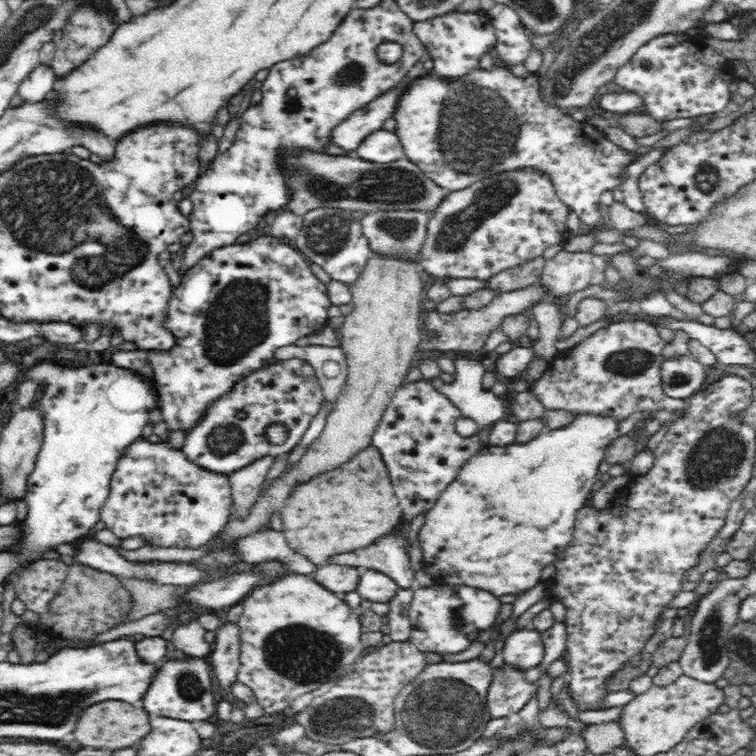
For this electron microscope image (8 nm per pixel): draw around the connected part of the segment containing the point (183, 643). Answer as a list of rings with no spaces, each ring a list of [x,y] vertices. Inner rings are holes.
[[[192,620],[188,624],[180,624],[174,630],[171,641],[178,650],[182,650],[187,656],[204,658],[211,654],[210,643],[204,639],[206,629],[197,621]]]

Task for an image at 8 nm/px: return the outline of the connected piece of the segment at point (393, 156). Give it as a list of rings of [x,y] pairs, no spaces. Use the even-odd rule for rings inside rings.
[[[385,129],[370,132],[353,155],[378,164],[406,159],[406,153],[396,132]]]

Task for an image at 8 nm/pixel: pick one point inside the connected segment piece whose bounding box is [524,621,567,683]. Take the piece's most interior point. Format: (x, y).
(554, 639)

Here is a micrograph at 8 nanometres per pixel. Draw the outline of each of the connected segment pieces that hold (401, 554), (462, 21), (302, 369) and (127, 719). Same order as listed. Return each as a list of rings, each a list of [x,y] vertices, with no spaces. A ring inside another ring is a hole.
[[[392,532],[388,538],[380,538],[376,546],[368,546],[368,550],[358,550],[356,554],[340,554],[340,558],[332,558],[330,564],[348,564],[360,570],[374,569],[394,580],[402,589],[413,589],[414,570],[408,556],[406,533],[401,536]]]
[[[480,10],[473,12],[450,11],[442,16],[434,16],[424,22],[415,22],[413,31],[428,50],[434,63],[433,69],[428,72],[428,75],[424,73],[418,77],[436,76],[441,80],[455,80],[474,72],[474,68],[480,66],[480,58],[484,54],[488,54],[498,41],[498,34],[496,34],[494,23],[488,16],[488,12],[482,13]]]
[[[301,358],[278,360],[240,379],[230,393],[215,401],[202,423],[186,434],[181,450],[190,462],[210,473],[235,473],[264,456],[275,458],[292,451],[302,440],[322,401],[319,379],[308,361]],[[240,410],[246,412],[246,417],[236,416]],[[270,424],[287,428],[284,444],[271,444],[267,440],[266,426]]]
[[[102,702],[92,706],[80,716],[80,722],[76,726],[76,740],[84,746],[92,746],[98,750],[122,750],[134,746],[138,740],[142,740],[146,734],[150,734],[150,722],[146,709],[134,708],[126,702]]]

